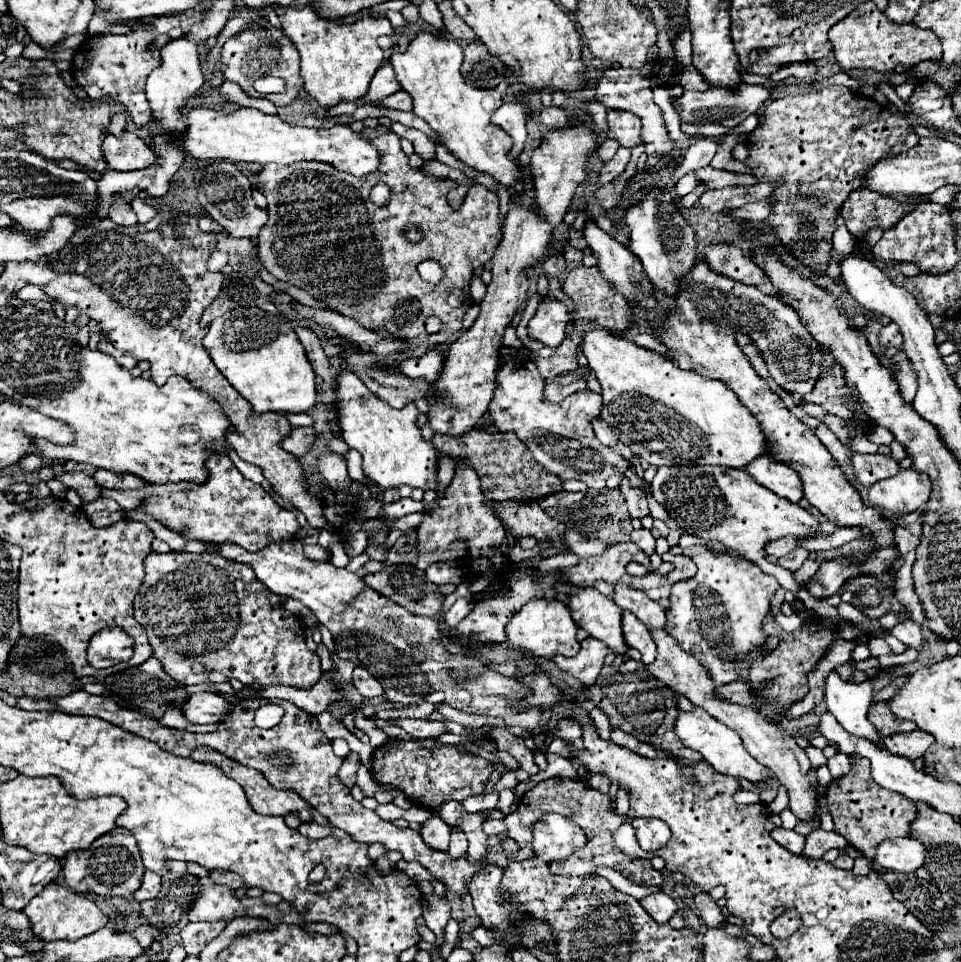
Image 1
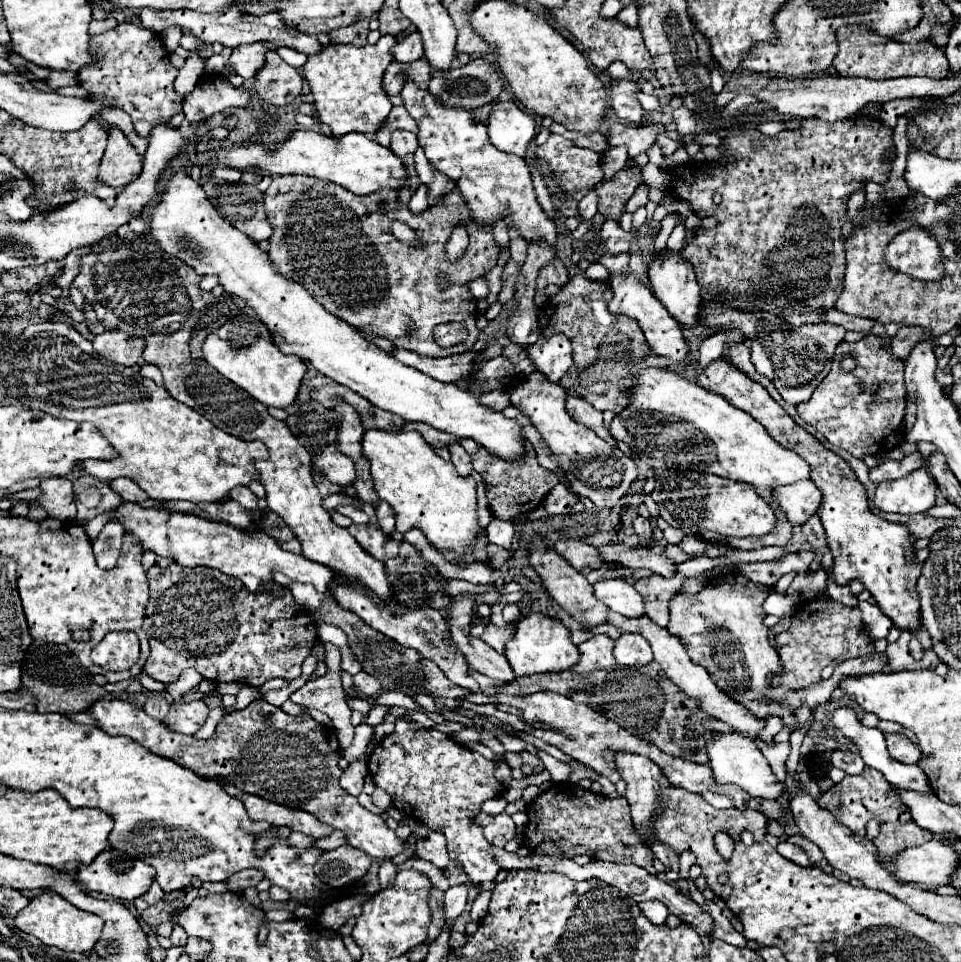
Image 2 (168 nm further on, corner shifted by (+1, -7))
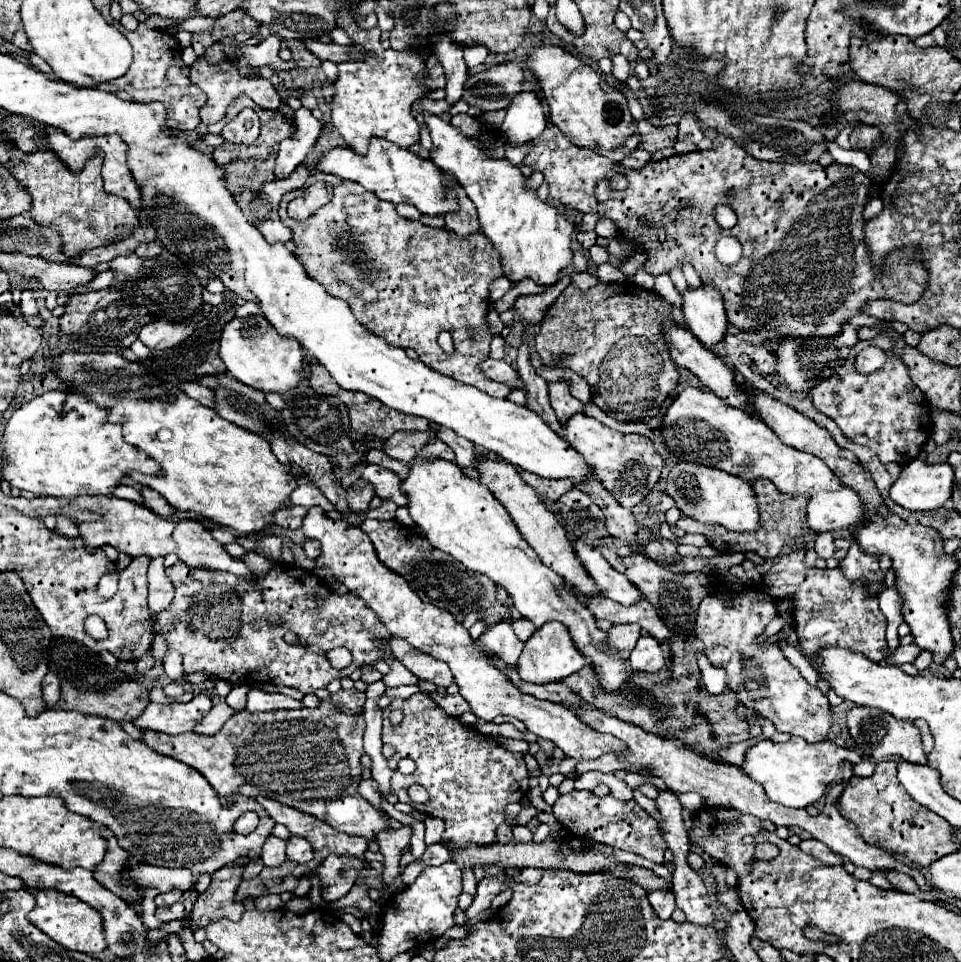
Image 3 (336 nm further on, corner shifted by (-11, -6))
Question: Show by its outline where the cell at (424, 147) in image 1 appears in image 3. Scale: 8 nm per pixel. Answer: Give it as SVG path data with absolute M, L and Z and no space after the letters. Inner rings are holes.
M443 173L443 185L447 185L447 189L451 189L457 195L459 201L459 209L455 213L447 213L445 215L445 227L461 237L467 237L471 233L479 231L479 221L477 221L477 209L471 203L471 199L467 197L465 189L459 187L459 183L451 177L447 177Z

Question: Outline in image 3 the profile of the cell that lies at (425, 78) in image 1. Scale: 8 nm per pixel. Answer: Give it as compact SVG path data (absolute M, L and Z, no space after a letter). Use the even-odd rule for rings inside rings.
M423 113L431 131L431 161L445 173L453 175L465 189L467 197L479 211L481 231L489 237L501 255L505 277L513 283L531 277L539 285L553 285L559 271L571 263L573 225L557 211L557 207L541 201L535 189L525 187L529 181L509 159L487 159L483 141L463 137L463 131L437 115Z

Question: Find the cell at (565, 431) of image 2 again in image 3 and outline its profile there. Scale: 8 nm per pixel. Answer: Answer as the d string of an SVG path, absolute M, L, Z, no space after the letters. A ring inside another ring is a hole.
M575 413L569 421L563 423L567 441L575 451L579 451L585 461L591 465L595 477L599 483L619 501L621 507L631 509L637 505L657 483L661 475L663 461L659 453L655 451L651 439L639 435L639 433L619 433L603 423L599 423L593 417L587 417L585 413Z

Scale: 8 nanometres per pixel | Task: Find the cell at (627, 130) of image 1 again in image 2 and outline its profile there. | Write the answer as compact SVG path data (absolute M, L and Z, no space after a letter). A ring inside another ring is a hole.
M613 124L609 130L609 144L627 146L629 156L635 158L639 152L645 152L649 146L653 146L657 134L661 132L665 132L665 126L661 124L639 124L639 126Z

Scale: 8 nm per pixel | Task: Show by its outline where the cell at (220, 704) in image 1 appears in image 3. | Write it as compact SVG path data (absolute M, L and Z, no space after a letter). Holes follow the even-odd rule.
M205 693L195 695L189 703L149 703L149 707L133 721L139 729L153 729L169 735L193 731L195 725L211 711L213 699Z

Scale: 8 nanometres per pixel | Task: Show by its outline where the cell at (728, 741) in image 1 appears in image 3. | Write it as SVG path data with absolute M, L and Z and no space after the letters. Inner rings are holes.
M791 737L787 743L773 743L765 739L747 749L741 769L755 783L763 785L771 801L781 803L785 807L807 807L817 803L825 795L829 783L837 777L837 773L841 771L841 763L847 757L861 759L857 751L837 747L831 741L807 743L801 737Z

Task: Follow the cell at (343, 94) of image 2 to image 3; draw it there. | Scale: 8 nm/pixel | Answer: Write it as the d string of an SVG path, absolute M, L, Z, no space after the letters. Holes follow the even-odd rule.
M385 49L379 61L343 61L337 63L337 69L339 77L333 81L335 95L331 101L331 125L355 153L367 153L371 137L383 137L405 149L419 141L419 125L411 115L411 105L429 89L415 79L425 73L425 63L417 51Z

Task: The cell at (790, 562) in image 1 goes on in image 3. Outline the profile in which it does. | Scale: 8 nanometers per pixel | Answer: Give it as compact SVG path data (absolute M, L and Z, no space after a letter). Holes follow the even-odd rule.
M821 533L815 541L815 553L819 559L829 559L833 557L833 551L835 551L835 543L833 543L833 537L831 533Z

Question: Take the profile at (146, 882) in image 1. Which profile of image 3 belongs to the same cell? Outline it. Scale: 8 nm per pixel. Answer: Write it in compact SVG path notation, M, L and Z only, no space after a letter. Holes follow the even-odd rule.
M177 889L167 891L167 893L159 893L159 895L155 897L155 905L157 905L157 907L161 907L161 905L171 905L171 903L177 903L181 895L183 895L183 893L181 893L181 891L177 891Z

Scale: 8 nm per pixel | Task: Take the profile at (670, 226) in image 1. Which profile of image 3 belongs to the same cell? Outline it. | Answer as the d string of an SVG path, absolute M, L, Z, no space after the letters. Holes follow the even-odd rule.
M701 285L699 289L687 287L687 291L681 293L681 299L681 309L689 331L707 349L711 349L727 331L727 315L719 289L715 285Z

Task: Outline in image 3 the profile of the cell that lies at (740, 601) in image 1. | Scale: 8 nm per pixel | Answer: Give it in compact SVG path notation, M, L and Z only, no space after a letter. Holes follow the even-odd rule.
M749 589L747 597L745 593L735 593L731 601L709 595L699 605L695 633L705 643L709 661L727 671L727 683L743 705L757 709L763 717L771 719L777 731L799 735L809 743L823 741L831 727L827 697L801 677L799 669L787 661L779 645L765 645L765 639L761 643L757 641L775 615L775 599L763 589Z

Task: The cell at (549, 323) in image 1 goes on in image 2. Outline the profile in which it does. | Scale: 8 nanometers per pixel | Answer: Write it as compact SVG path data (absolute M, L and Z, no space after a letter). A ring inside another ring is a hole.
M551 336L547 340L537 340L529 346L529 358L537 372L541 372L549 382L559 384L563 374L573 364L573 348L567 336Z

